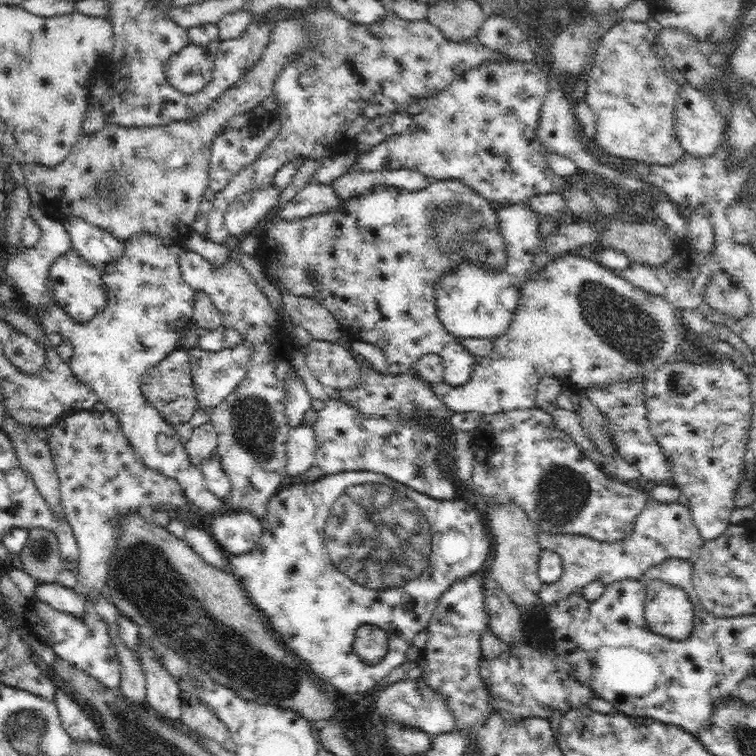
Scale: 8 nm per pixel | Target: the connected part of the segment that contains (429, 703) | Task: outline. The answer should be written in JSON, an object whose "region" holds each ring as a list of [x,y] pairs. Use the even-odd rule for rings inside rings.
{"region":[[[422,678],[400,680],[386,686],[378,694],[375,710],[382,716],[382,721],[390,720],[393,724],[402,724],[412,729],[418,728],[431,738],[455,730],[454,713],[450,711],[446,700],[443,700],[436,690],[431,690]]]}

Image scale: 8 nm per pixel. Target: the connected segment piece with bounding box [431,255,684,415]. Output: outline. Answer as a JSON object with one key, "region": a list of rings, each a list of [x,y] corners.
{"region":[[[567,255],[566,257],[552,258],[552,261],[546,266],[540,268],[539,274],[534,278],[530,278],[520,290],[518,290],[518,308],[514,321],[510,329],[504,336],[491,341],[492,349],[489,356],[480,358],[476,356],[470,380],[462,386],[450,386],[444,379],[438,384],[434,384],[431,389],[442,399],[442,402],[453,412],[478,412],[482,415],[494,414],[500,411],[507,411],[512,409],[530,408],[535,406],[534,392],[536,391],[537,384],[548,374],[555,375],[561,382],[563,388],[569,388],[574,391],[590,390],[592,386],[610,386],[612,382],[628,382],[634,378],[641,378],[644,380],[646,372],[656,370],[658,366],[672,362],[672,360],[680,360],[678,353],[684,344],[684,338],[680,339],[677,336],[677,323],[679,321],[679,311],[666,302],[662,296],[656,296],[646,292],[644,289],[634,286],[628,282],[621,274],[602,266],[600,263],[588,260],[582,256]]]}

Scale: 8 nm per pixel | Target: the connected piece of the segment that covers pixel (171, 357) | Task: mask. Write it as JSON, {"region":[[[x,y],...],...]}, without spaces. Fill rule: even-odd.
{"region":[[[178,347],[167,354],[166,358],[163,358],[154,368],[145,372],[140,380],[140,388],[146,400],[150,401],[150,405],[158,409],[162,417],[174,426],[189,422],[194,410],[198,408],[198,399],[192,384],[192,365],[187,349]]]}

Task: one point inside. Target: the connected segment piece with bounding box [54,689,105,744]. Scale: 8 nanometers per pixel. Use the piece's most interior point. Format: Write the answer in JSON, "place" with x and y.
{"place":[79,726]}

